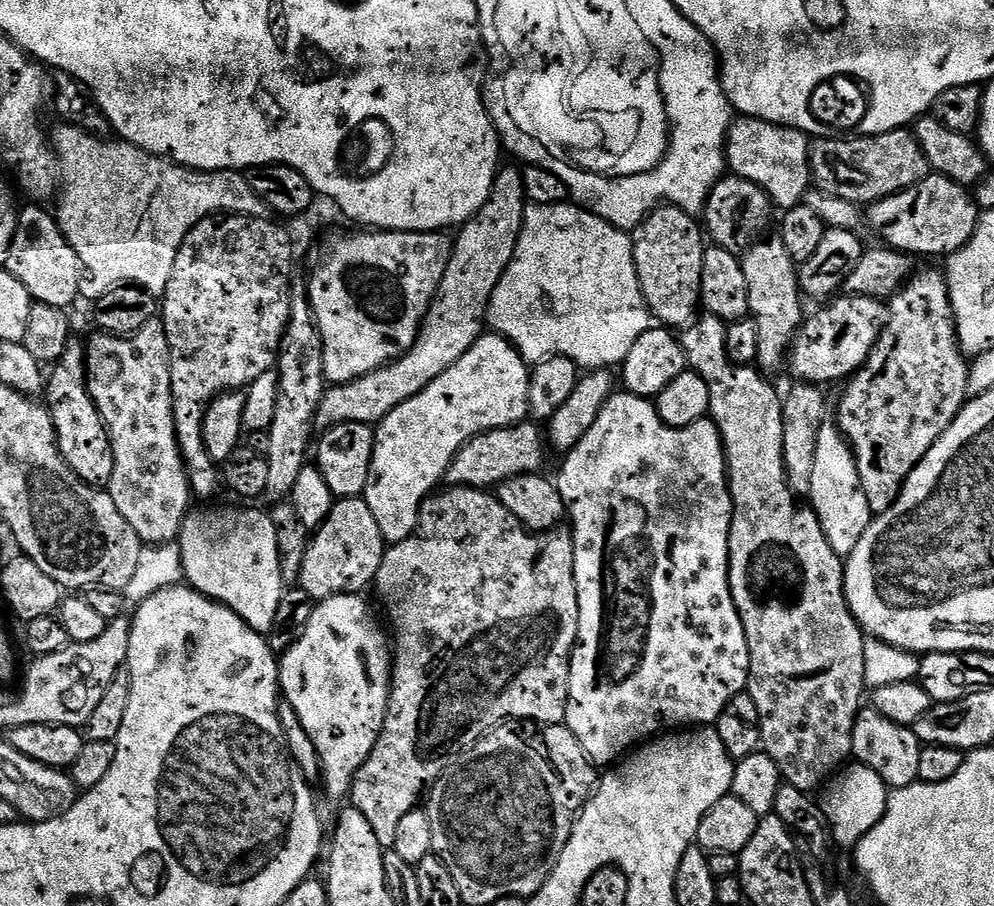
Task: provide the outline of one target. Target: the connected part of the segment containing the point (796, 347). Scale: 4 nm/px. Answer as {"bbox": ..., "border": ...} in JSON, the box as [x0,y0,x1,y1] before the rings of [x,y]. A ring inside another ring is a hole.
{"bbox":[790,294,888,386],"border":[[[844,294],[824,307],[828,306],[813,316],[811,313],[792,342],[790,368],[792,364],[797,381],[819,386],[829,386],[835,380],[847,381],[870,358],[884,329],[884,321],[888,319],[885,301],[865,296]]]}

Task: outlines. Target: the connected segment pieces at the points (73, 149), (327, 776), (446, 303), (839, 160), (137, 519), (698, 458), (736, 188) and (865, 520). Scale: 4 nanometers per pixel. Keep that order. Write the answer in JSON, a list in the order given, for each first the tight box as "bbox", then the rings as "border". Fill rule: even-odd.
[{"bbox":[50,122,273,302],"border":[[[60,122],[57,125],[50,132],[50,143],[58,161],[60,200],[60,205],[54,208],[54,215],[66,242],[70,242],[74,254],[78,254],[80,267],[86,273],[87,279],[82,284],[83,299],[96,302],[121,285],[135,286],[156,298],[163,297],[166,282],[170,282],[170,274],[174,270],[174,258],[178,258],[178,250],[194,226],[217,214],[273,219],[272,208],[254,194],[248,185],[247,175],[239,171],[197,172],[194,168],[184,168],[162,156],[150,154],[127,140],[93,136],[73,124]]]},{"bbox":[280,594,393,796],"border":[[[345,594],[319,601],[306,630],[298,642],[283,653],[281,660],[284,661],[280,664],[281,670],[288,672],[288,680],[282,681],[280,688],[290,706],[294,706],[302,726],[306,726],[310,742],[314,742],[318,750],[322,780],[328,783],[328,792],[332,796],[349,795],[352,779],[378,742],[388,709],[388,691],[392,688],[393,653],[390,651],[389,637],[386,632],[384,637],[371,606],[360,599],[364,598]]]},{"bbox":[315,167,529,430],"border":[[[501,167],[497,171],[484,205],[455,233],[457,236],[452,240],[452,257],[446,266],[446,274],[442,274],[442,282],[438,286],[435,298],[432,299],[432,305],[428,308],[428,315],[424,317],[424,323],[420,326],[420,334],[416,337],[414,347],[400,359],[385,364],[383,368],[370,374],[360,376],[349,384],[331,385],[318,406],[315,422],[317,429],[327,430],[336,424],[379,425],[385,416],[398,406],[402,406],[402,402],[426,390],[426,386],[430,386],[430,382],[434,382],[438,374],[446,374],[446,370],[450,370],[450,366],[454,366],[454,362],[458,362],[458,358],[462,358],[462,354],[466,354],[466,350],[470,350],[470,346],[474,346],[474,342],[478,342],[478,338],[485,335],[488,307],[494,298],[498,282],[502,282],[502,274],[506,274],[516,253],[518,238],[524,225],[524,209],[529,203],[528,197],[524,195],[523,171],[519,167],[517,169]]]},{"bbox":[810,128,930,206],"border":[[[899,128],[881,136],[820,138],[811,145],[810,151],[815,187],[826,196],[837,196],[857,206],[871,206],[877,200],[885,200],[888,196],[904,192],[907,188],[920,184],[930,174],[926,154],[922,152],[922,146],[916,141],[915,131],[908,128]]]},{"bbox":[86,319,194,545],"border":[[[152,319],[132,335],[97,335],[86,340],[86,363],[90,398],[94,398],[94,406],[98,406],[98,414],[102,414],[108,427],[114,454],[114,474],[110,474],[106,490],[114,498],[114,506],[118,506],[118,514],[134,526],[138,538],[145,545],[175,541],[194,497],[188,487],[188,472],[176,441],[172,409],[172,351],[166,338],[164,321]]]},{"bbox":[554,390,750,766],"border":[[[617,390],[612,393],[606,406],[602,406],[598,418],[594,418],[594,426],[586,430],[582,442],[578,442],[578,446],[574,446],[563,460],[560,477],[555,477],[554,483],[562,494],[566,516],[570,521],[574,542],[574,578],[578,590],[578,638],[570,662],[570,690],[564,719],[567,728],[572,731],[574,738],[578,738],[593,765],[612,766],[637,746],[669,730],[715,725],[729,702],[748,687],[750,654],[746,630],[734,606],[728,581],[728,535],[732,529],[732,496],[728,492],[724,443],[720,441],[720,432],[711,419],[699,420],[685,428],[671,428],[666,422],[662,422],[651,399],[635,396],[627,390]]]},{"bbox":[702,174,774,253],"border":[[[725,174],[710,190],[708,205],[702,213],[702,224],[715,247],[739,253],[767,233],[764,231],[772,220],[772,212],[774,205],[767,190],[741,176]]]},{"bbox":[810,422,874,558],"border":[[[825,422],[818,431],[813,476],[810,478],[810,504],[820,519],[820,525],[830,546],[841,558],[849,556],[854,546],[858,546],[858,538],[866,534],[874,519],[870,502],[866,502],[866,494],[860,485],[852,446],[835,423]]]}]

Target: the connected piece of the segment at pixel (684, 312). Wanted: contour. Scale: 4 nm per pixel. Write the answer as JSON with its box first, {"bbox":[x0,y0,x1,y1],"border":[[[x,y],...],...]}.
{"bbox":[631,206,706,330],"border":[[[661,206],[645,216],[644,221],[631,233],[631,238],[632,249],[634,250],[634,266],[644,301],[648,304],[649,313],[655,319],[657,316],[660,319],[657,321],[661,325],[672,330],[680,330],[691,324],[693,320],[697,319],[698,309],[701,307],[702,262],[706,247],[706,232],[701,221],[693,213],[683,212],[681,208]]]}

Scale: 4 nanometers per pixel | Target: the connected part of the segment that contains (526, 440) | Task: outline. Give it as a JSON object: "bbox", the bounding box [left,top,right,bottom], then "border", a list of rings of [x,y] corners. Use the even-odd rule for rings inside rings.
{"bbox":[447,422,546,489],"border":[[[521,422],[512,428],[495,428],[463,444],[458,450],[458,454],[452,459],[452,465],[448,468],[447,483],[466,488],[495,489],[505,480],[513,480],[516,476],[531,476],[539,473],[541,471],[540,463],[544,460],[544,448],[546,452],[546,436],[539,423]]]}

